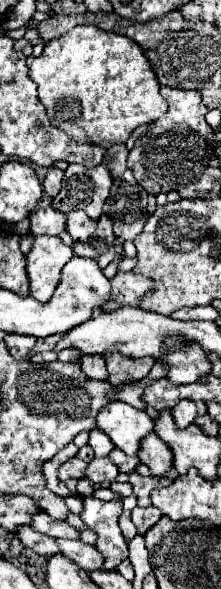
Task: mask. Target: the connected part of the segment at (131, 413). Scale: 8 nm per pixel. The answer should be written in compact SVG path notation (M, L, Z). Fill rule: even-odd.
M112 401L100 409L98 429L104 431L110 441L130 457L136 457L140 451L140 441L154 431L154 421L142 409L136 409L122 401Z

